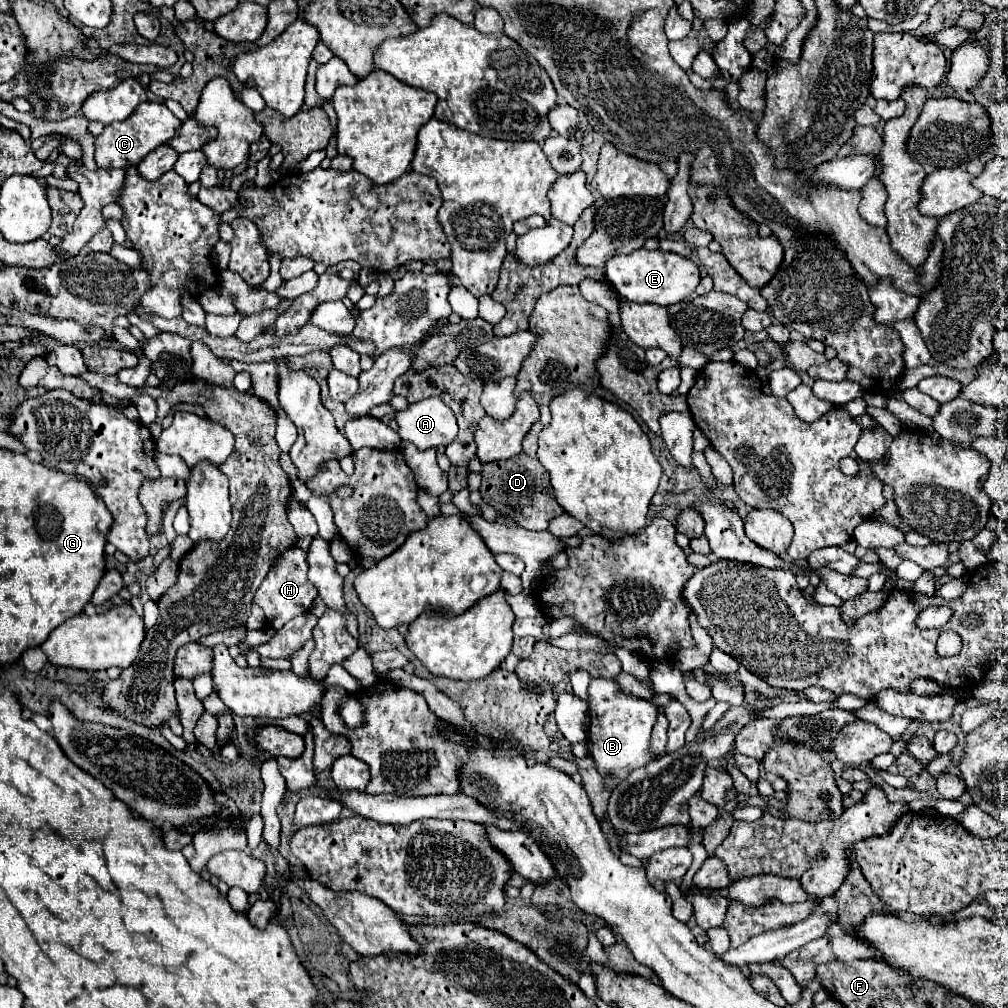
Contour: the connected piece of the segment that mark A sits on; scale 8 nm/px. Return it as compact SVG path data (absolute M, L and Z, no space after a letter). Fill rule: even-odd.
M438 397L412 403L408 409L396 413L400 437L412 441L418 449L450 445L456 439L458 425L452 409Z

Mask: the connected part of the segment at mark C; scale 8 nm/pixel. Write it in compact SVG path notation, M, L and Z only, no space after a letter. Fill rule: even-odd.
M142 103L136 107L136 111L126 119L118 121L114 125L106 125L102 135L94 141L96 145L96 165L98 167L132 167L138 165L150 151L164 145L174 133L180 129L180 121L174 117L174 113L160 103Z

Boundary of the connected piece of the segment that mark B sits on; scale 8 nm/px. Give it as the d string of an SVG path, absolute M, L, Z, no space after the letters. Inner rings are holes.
M592 679L590 683L590 727L588 727L588 751L596 763L596 769L604 777L604 785L612 791L630 771L646 765L650 757L650 733L658 709L644 699L630 697L618 691L618 685L610 679Z

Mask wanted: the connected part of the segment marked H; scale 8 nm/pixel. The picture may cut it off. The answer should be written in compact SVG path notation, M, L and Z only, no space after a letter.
M290 547L286 553L282 553L282 559L280 559L278 567L270 569L270 573L266 575L258 593L254 595L254 601L264 609L266 623L274 631L280 631L284 627L284 623L288 623L296 615L308 613L312 609L312 601L314 601L316 595L318 595L318 589L308 579L306 551L302 551L300 547Z

